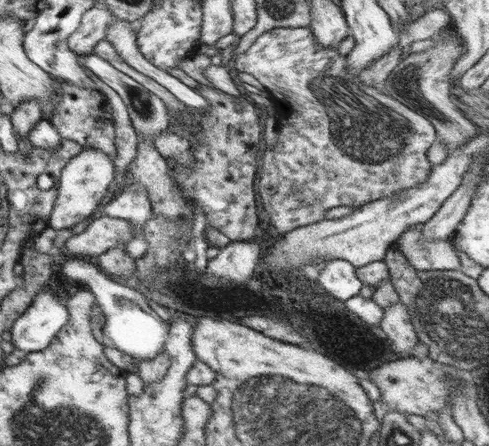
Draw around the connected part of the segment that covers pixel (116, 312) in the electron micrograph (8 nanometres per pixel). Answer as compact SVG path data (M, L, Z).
M80 256L66 257L62 261L62 272L72 278L85 282L88 290L94 293L98 306L104 314L102 333L105 340L116 349L132 355L134 362L152 359L165 351L165 342L170 334L170 327L148 304L147 297L134 288L126 287L100 272L94 263L80 259Z

